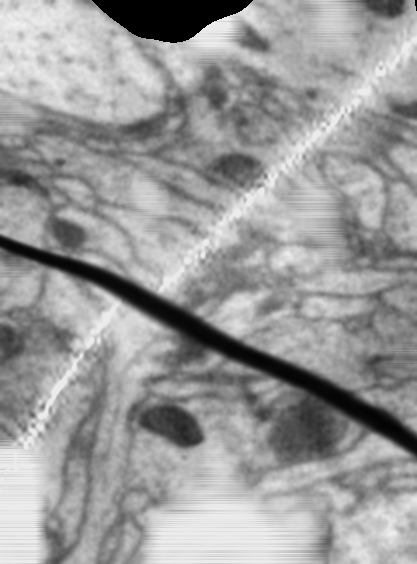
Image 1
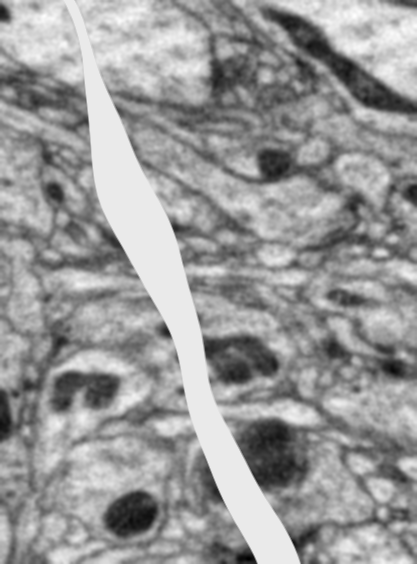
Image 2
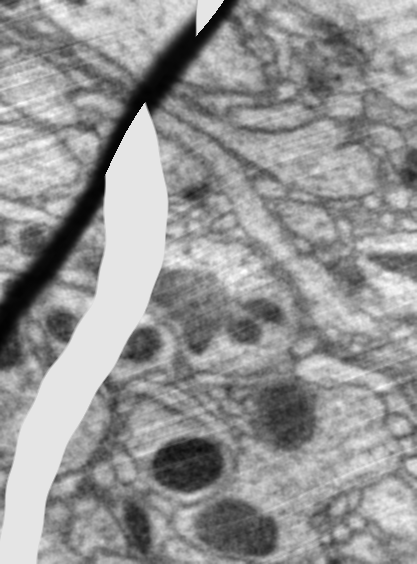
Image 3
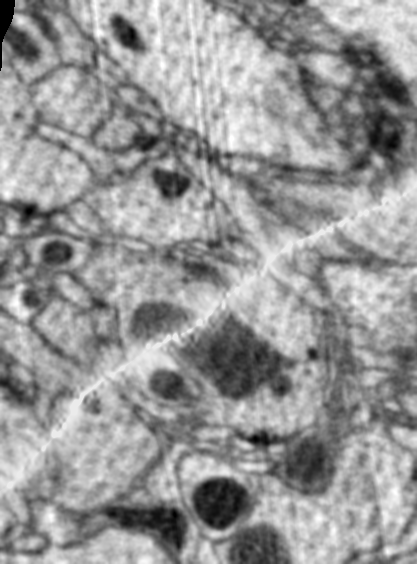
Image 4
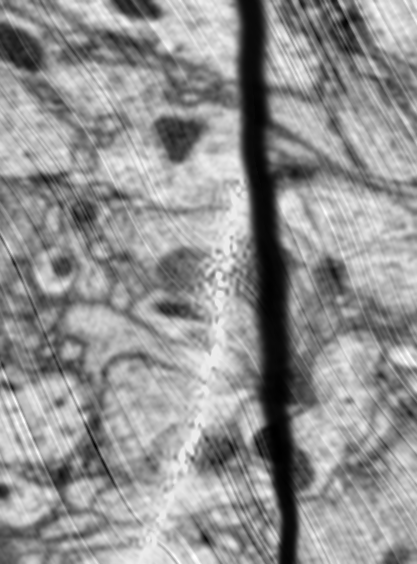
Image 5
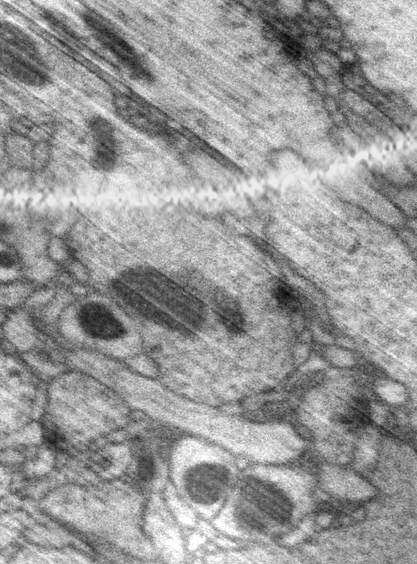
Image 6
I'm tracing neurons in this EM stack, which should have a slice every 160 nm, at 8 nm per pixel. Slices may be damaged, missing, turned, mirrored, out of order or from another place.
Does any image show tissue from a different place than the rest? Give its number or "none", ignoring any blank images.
none

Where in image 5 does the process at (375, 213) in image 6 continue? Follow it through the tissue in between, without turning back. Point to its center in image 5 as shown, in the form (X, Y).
(309, 122)

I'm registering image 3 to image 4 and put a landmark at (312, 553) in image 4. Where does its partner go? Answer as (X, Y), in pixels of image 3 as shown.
(301, 506)

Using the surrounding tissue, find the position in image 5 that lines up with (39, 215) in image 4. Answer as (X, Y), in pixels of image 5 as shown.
(54, 183)

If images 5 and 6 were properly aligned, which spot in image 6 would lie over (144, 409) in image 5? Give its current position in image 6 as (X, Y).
(83, 423)

